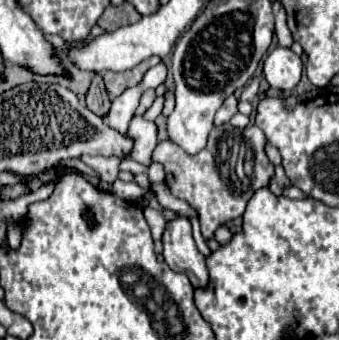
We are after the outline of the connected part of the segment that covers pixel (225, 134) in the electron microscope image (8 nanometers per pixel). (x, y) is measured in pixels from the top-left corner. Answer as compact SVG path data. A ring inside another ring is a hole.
M230 124L214 128L208 136L208 144L196 156L188 156L182 148L176 148L172 140L158 142L152 160L162 162L166 168L166 184L172 194L186 200L200 214L200 226L204 238L212 238L214 230L224 222L242 216L248 198L254 190L268 186L274 174L274 166L264 152L266 136L260 128L250 126L244 130L232 128Z

